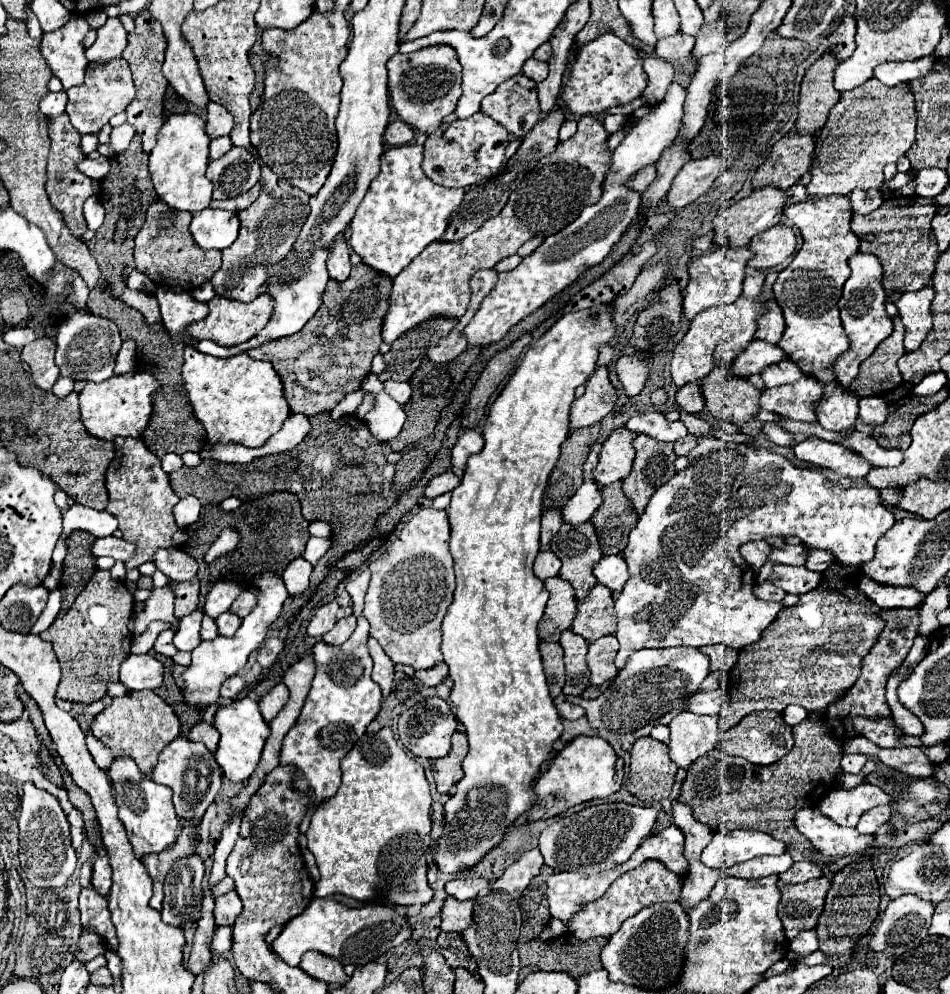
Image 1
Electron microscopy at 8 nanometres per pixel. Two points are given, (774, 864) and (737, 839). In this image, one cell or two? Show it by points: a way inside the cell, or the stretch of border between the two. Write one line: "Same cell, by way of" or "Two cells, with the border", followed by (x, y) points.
Two cells, with the border (724, 872), (732, 868), (732, 866), (747, 862), (748, 860), (753, 860), (757, 857), (767, 855), (782, 855), (789, 850)

